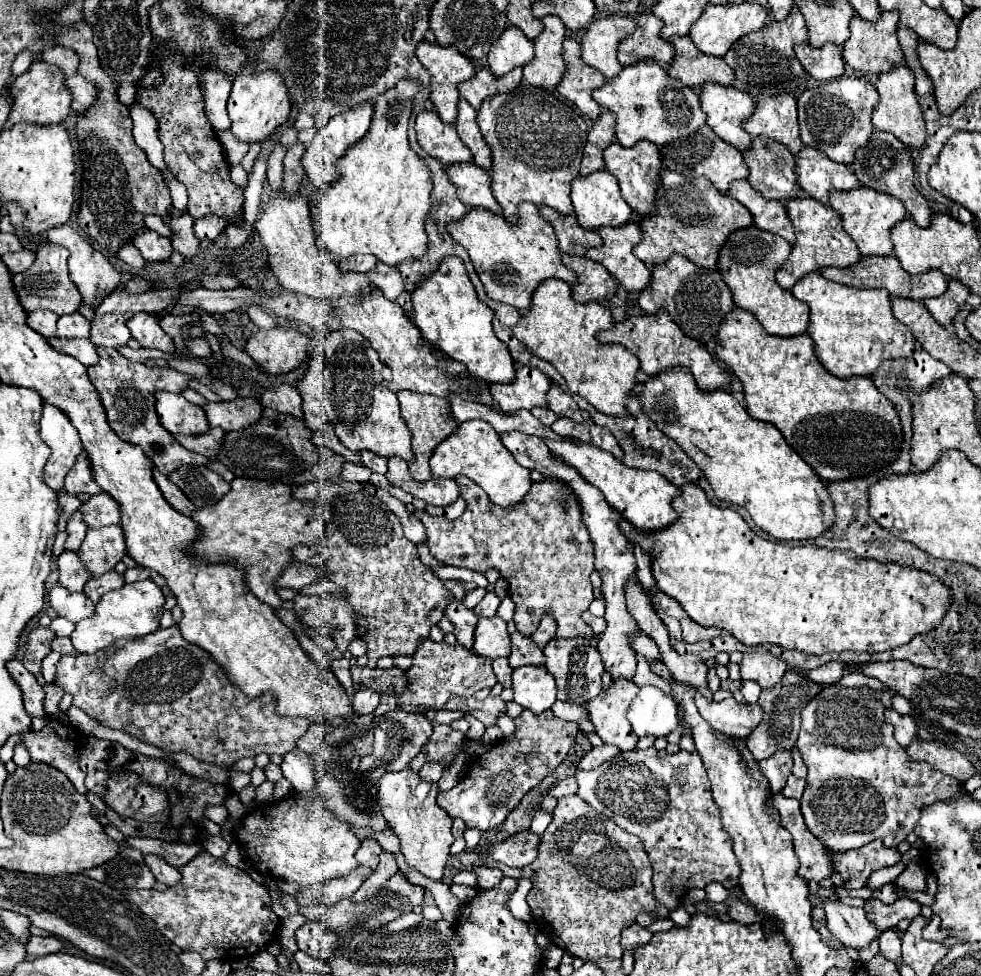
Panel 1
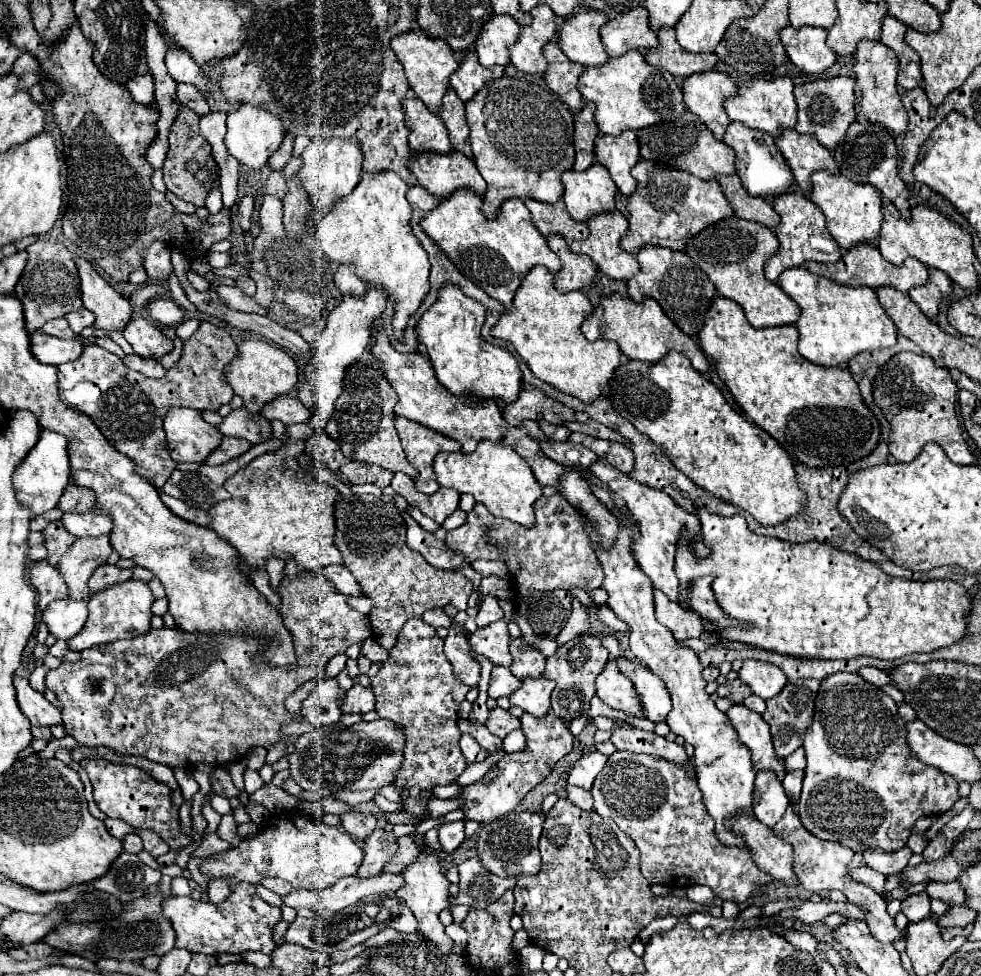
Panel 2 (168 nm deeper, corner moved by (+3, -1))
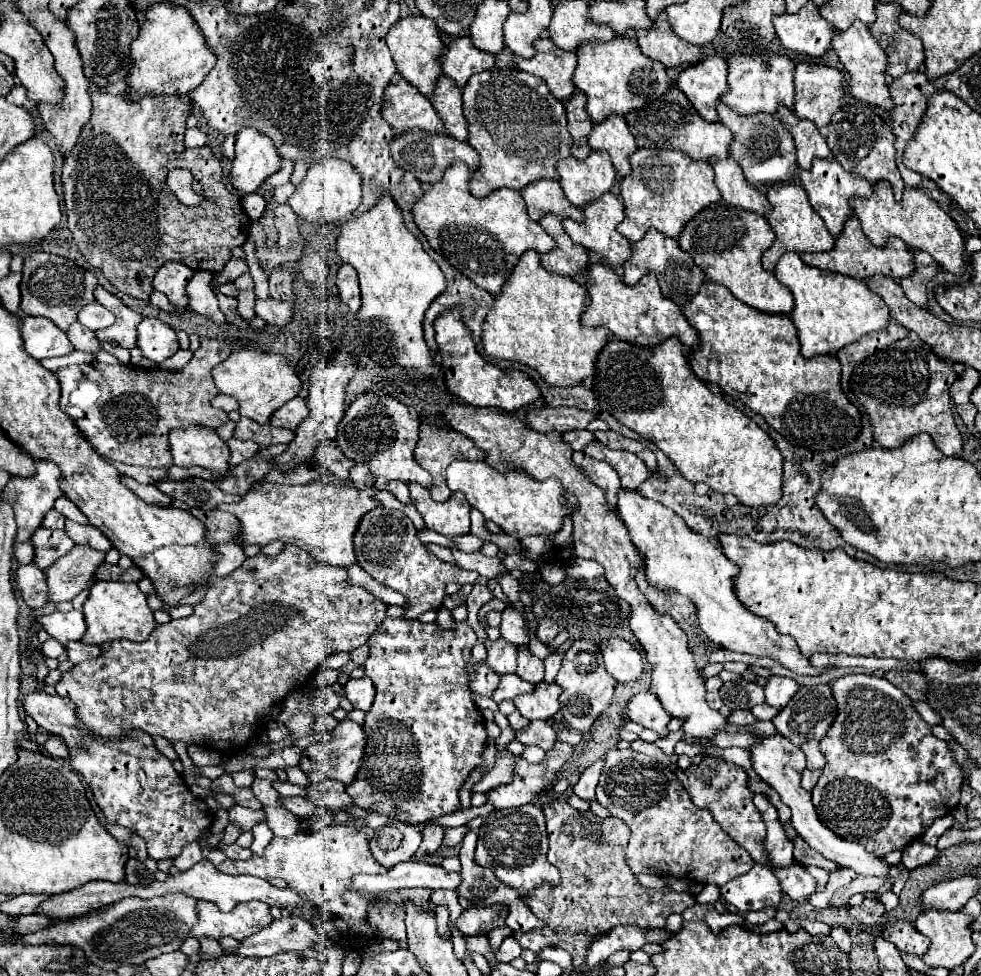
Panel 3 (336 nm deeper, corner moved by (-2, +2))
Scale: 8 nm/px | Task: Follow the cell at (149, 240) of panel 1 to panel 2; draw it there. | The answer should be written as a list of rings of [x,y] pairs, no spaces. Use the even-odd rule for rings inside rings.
[[[152,243],[152,247],[148,249],[148,255],[144,259],[144,269],[152,281],[166,283],[172,273],[170,249],[164,243]]]

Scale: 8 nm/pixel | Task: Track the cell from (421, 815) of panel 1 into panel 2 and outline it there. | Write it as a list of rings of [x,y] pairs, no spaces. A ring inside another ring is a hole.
[[[426,847],[426,849],[422,851],[420,859],[418,859],[412,867],[408,867],[406,871],[402,871],[402,875],[404,875],[404,879],[406,879],[406,885],[404,885],[400,891],[396,891],[396,897],[398,897],[400,901],[404,901],[404,903],[410,907],[410,911],[414,913],[414,917],[418,919],[418,933],[420,933],[424,939],[432,941],[432,943],[438,947],[438,951],[440,951],[442,955],[450,955],[450,953],[452,953],[452,947],[454,947],[454,941],[444,933],[444,925],[442,925],[440,919],[438,919],[440,911],[448,907],[448,895],[450,895],[450,893],[448,893],[448,887],[450,887],[450,883],[448,883],[448,879],[442,875],[438,863],[440,863],[438,857],[432,855],[430,849]]]

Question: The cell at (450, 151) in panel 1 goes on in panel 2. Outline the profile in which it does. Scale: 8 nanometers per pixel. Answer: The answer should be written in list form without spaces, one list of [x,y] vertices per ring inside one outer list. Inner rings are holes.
[[[404,99],[402,109],[406,113],[406,127],[410,131],[408,145],[416,151],[432,149],[440,153],[452,151],[448,131],[440,115],[428,111],[420,99]]]

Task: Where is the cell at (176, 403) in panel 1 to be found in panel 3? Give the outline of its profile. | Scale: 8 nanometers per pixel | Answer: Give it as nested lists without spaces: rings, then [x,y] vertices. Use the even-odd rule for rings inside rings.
[[[189,424],[169,434],[169,446],[175,466],[205,466],[215,472],[227,472],[229,450],[213,428]]]

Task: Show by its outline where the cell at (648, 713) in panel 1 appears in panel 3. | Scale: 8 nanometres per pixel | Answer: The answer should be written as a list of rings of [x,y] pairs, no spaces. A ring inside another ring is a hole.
[[[621,638],[599,640],[605,668],[617,682],[635,682],[643,674],[643,658],[637,648]]]

